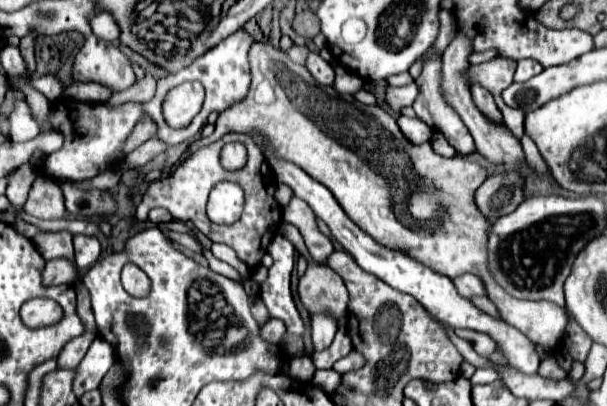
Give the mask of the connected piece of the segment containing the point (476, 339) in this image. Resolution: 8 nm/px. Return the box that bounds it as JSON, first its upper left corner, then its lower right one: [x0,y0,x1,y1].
[456,329,496,359]

